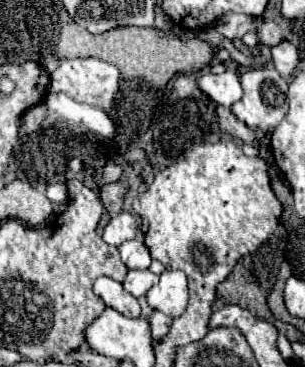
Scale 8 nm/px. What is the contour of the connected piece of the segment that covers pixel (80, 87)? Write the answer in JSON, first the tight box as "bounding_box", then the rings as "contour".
{"bounding_box":[51,59,119,111],"contour":[[[63,59],[59,69],[51,73],[51,89],[63,89],[71,99],[93,105],[103,111],[111,111],[115,95],[119,91],[119,69],[113,63],[101,59]]]}

